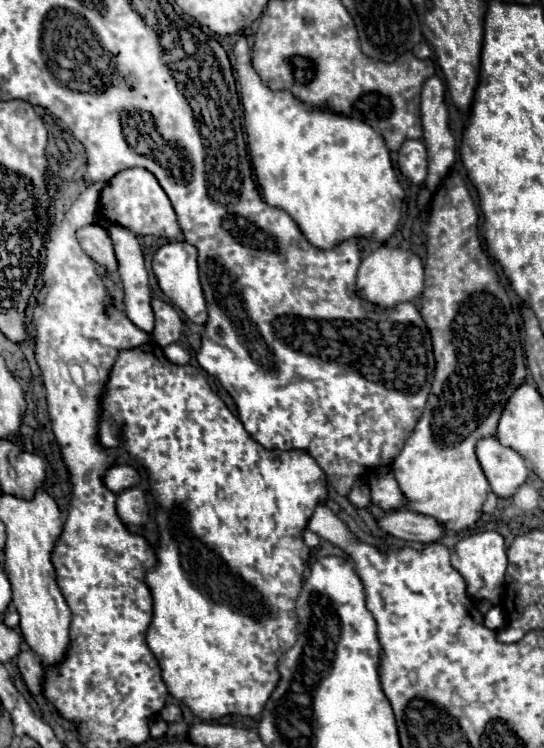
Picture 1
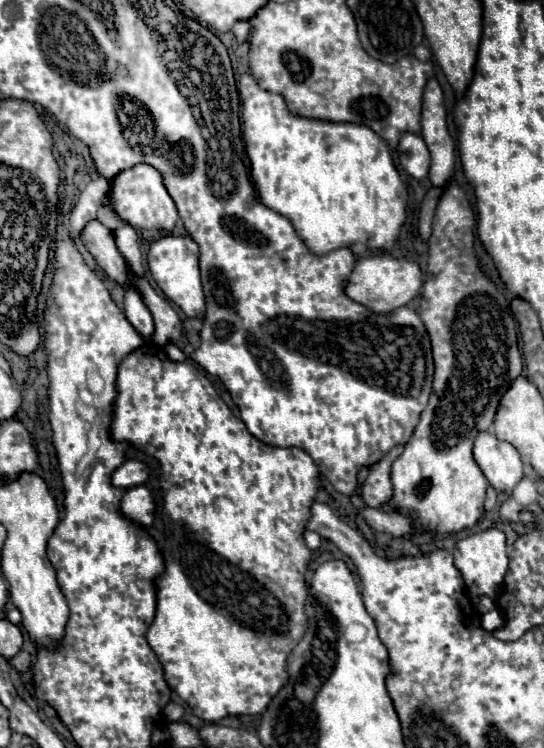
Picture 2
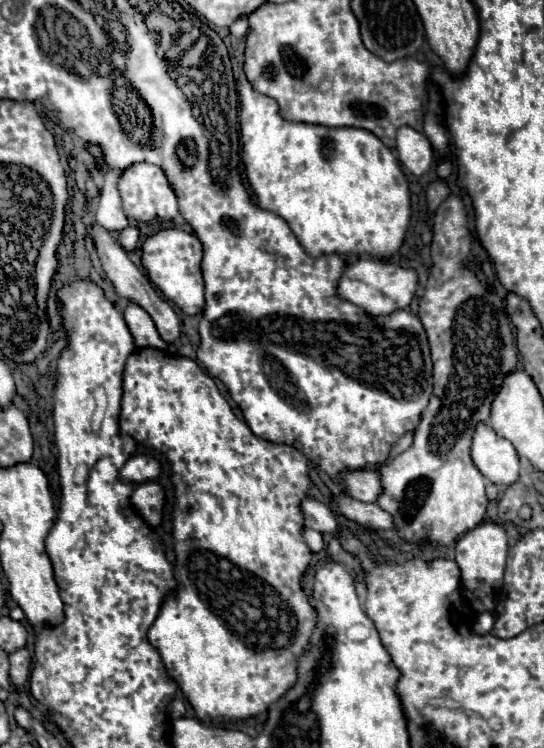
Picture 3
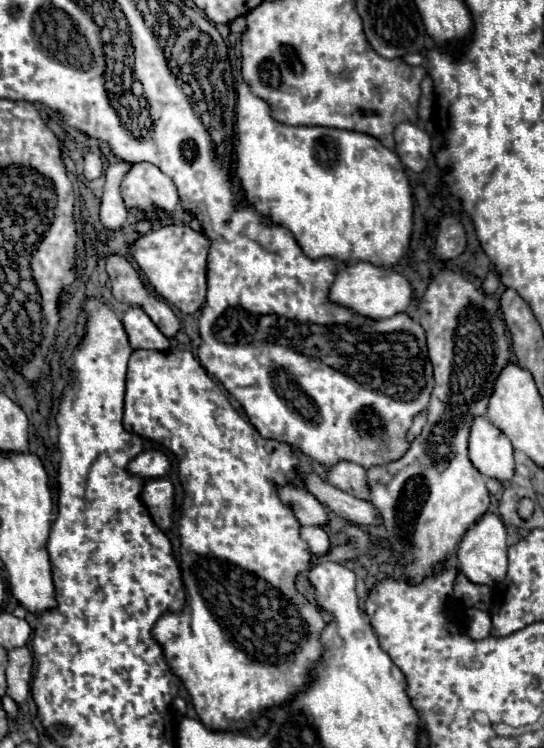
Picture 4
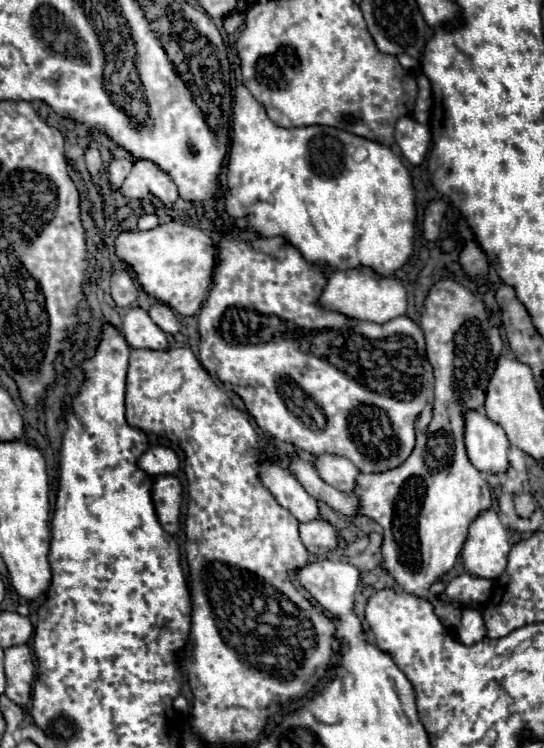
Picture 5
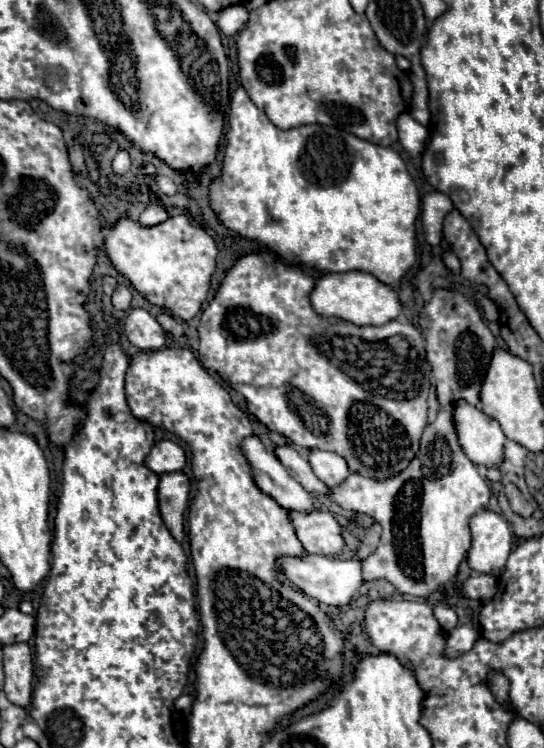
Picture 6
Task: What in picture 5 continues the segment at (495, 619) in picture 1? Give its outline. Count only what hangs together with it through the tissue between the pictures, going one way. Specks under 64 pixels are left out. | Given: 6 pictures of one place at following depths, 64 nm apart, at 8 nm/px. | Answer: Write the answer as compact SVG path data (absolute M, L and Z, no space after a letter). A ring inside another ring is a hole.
M466 608L462 612L462 624L458 628L458 638L464 644L476 644L486 636L486 628L484 628L484 616L478 610Z

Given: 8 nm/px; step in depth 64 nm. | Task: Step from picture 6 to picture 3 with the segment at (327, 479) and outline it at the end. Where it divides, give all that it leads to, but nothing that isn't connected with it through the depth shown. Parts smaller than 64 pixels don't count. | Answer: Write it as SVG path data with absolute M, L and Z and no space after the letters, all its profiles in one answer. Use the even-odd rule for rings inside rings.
M378 470L342 472L340 482L344 486L344 492L360 502L378 502L382 492L382 480Z

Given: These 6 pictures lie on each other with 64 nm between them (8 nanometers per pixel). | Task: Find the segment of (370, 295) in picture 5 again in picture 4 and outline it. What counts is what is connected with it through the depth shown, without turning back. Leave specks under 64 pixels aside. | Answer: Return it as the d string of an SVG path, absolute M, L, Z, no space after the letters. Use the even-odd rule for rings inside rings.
M356 262L356 264L348 264L346 270L340 270L336 274L336 280L330 288L330 300L344 304L362 316L384 320L406 310L406 306L412 300L412 286L408 278L404 278L400 272L392 268L376 266L370 262Z

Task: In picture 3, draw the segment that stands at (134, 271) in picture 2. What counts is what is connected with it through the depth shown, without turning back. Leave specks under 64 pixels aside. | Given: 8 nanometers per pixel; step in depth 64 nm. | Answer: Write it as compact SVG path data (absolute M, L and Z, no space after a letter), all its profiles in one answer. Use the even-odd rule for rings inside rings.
M134 226L124 228L124 230L120 232L120 244L122 244L124 250L136 252L136 248L140 246L140 232L138 232L138 228L134 228Z

